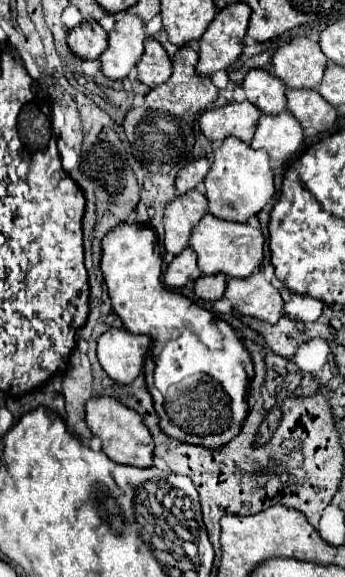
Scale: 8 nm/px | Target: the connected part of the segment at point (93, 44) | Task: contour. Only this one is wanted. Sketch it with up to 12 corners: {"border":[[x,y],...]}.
{"border":[[96,21],[70,29],[68,45],[80,59],[100,59],[108,35]]}

